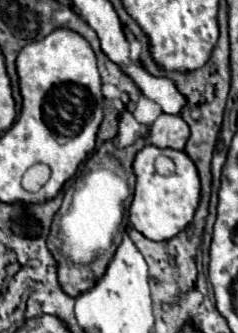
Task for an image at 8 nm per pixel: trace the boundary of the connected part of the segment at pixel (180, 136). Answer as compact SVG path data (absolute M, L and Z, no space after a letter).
M161 114L149 130L149 140L157 148L173 148L173 150L183 150L187 144L189 128L187 122L181 116L169 116Z

